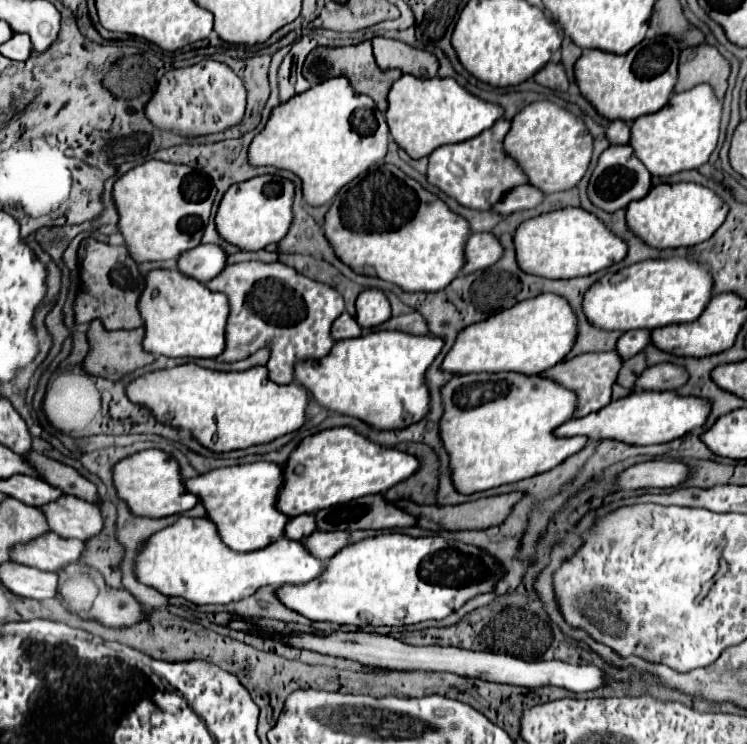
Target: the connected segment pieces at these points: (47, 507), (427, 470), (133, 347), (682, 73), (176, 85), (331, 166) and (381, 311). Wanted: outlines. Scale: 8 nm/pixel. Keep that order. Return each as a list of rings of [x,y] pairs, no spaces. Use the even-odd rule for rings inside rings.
[[[63,494],[57,500],[53,500],[53,504],[43,504],[39,508],[45,514],[51,532],[61,534],[63,538],[87,540],[103,528],[99,508],[77,496]]]
[[[425,444],[411,450],[411,456],[415,456],[419,460],[417,472],[413,476],[409,476],[407,480],[403,480],[401,484],[383,492],[383,496],[389,502],[405,498],[405,500],[411,500],[415,504],[435,504],[437,466],[439,466],[437,456],[431,448],[425,448]]]
[[[91,320],[89,322],[89,330],[87,330],[87,340],[89,340],[89,352],[83,360],[83,370],[91,376],[103,376],[109,380],[119,380],[121,374],[129,374],[135,368],[147,366],[155,360],[153,354],[145,352],[141,348],[141,340],[143,340],[145,330],[143,328],[133,328],[133,330],[105,330],[103,324],[99,320]]]
[[[701,44],[695,48],[687,48],[679,56],[679,78],[675,84],[675,92],[691,90],[697,84],[709,84],[719,100],[727,90],[729,62],[717,52],[715,46]]]
[[[203,60],[189,68],[169,70],[159,80],[151,100],[145,104],[145,116],[159,130],[179,132],[181,136],[205,136],[237,126],[245,114],[245,86],[233,70],[215,60]]]
[[[331,78],[317,86],[311,86],[307,92],[291,96],[287,102],[281,102],[277,108],[273,108],[265,128],[249,144],[247,158],[251,166],[273,166],[293,172],[301,178],[303,200],[311,206],[321,206],[333,200],[337,188],[357,178],[377,160],[383,160],[383,156],[387,154],[387,142],[389,128],[383,112],[377,110],[373,100],[365,94],[355,94],[345,78]]]
[[[375,288],[361,292],[355,302],[355,308],[357,308],[355,320],[363,330],[379,326],[391,318],[389,300],[385,298],[385,294],[381,290],[375,290]]]

